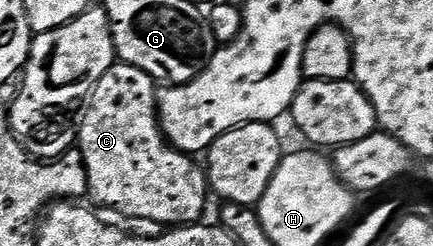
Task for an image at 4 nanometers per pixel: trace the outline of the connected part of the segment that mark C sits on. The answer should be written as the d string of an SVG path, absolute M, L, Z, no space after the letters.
M117 62L97 82L97 86L91 91L89 99L81 112L81 119L78 121L79 134L77 137L77 147L83 156L83 165L87 171L87 187L90 199L95 199L97 203L104 204L107 208L116 208L119 212L124 212L127 216L136 216L139 220L152 220L159 226L186 226L198 224L204 219L203 211L207 208L207 196L209 197L209 185L207 183L207 173L201 167L198 159L192 158L188 153L179 152L172 148L167 142L167 137L163 134L163 129L159 127L159 97L157 95L157 82L145 70L137 70L137 66L129 66L122 62Z

